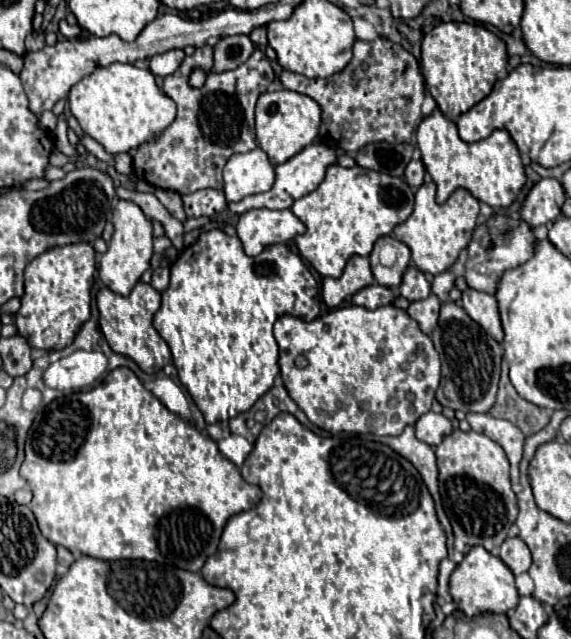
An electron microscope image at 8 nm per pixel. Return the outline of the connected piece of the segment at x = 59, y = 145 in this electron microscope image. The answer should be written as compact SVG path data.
M62 113L58 117L58 124L56 129L53 131L53 138L54 138L54 144L55 148L57 148L59 151L64 153L67 156L73 156L75 153L78 153L76 148L73 147L67 136L67 129L68 129L68 123L66 120L66 117L64 113Z

